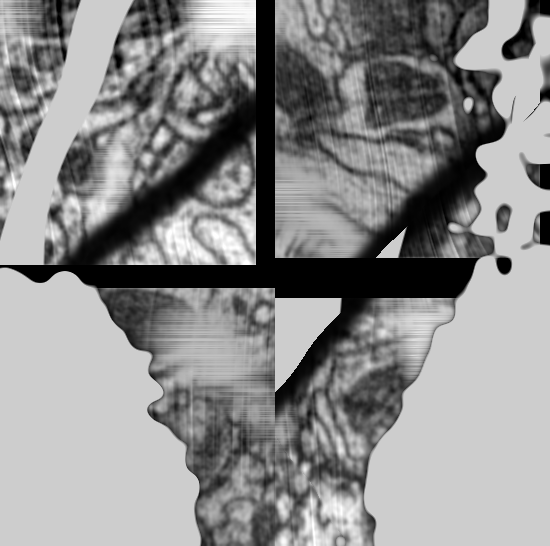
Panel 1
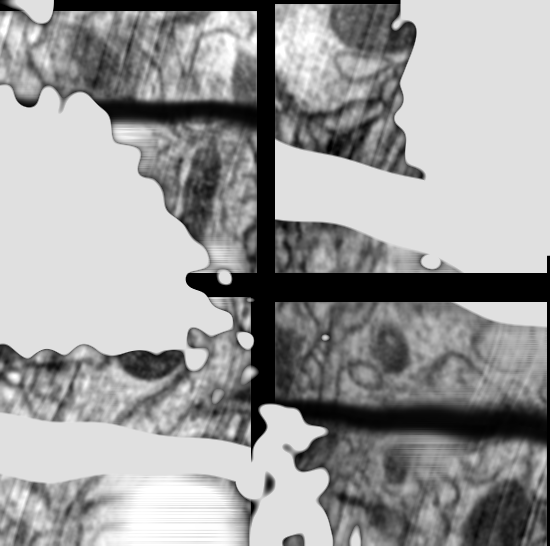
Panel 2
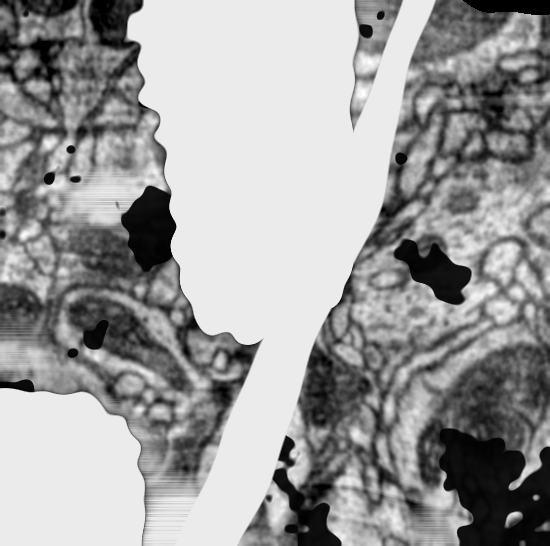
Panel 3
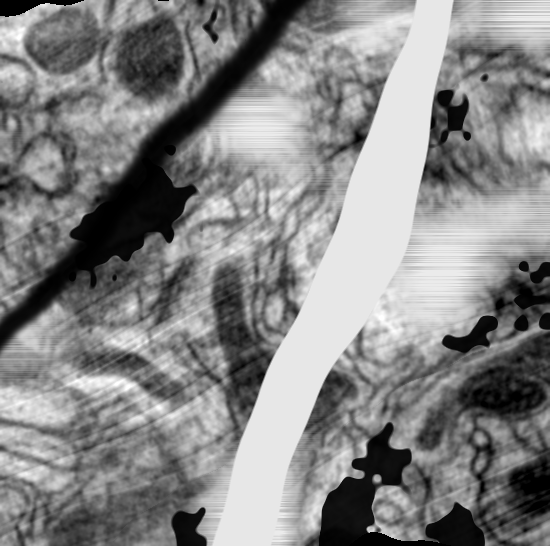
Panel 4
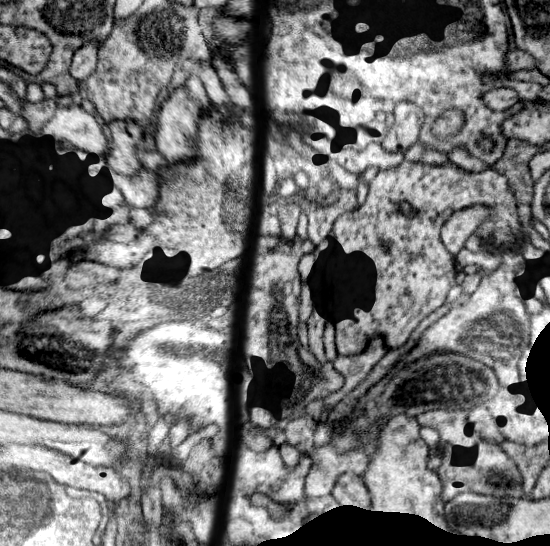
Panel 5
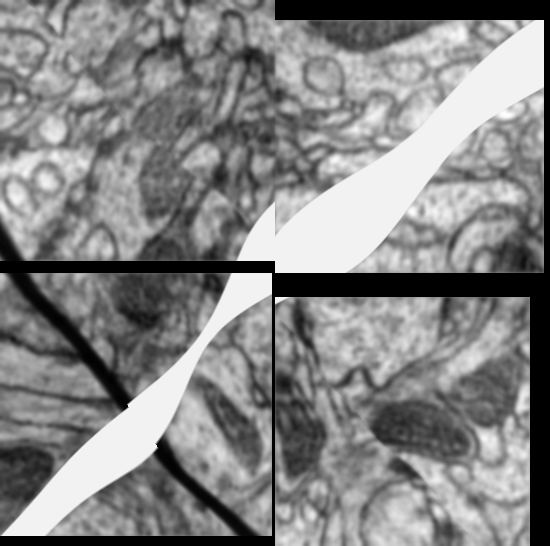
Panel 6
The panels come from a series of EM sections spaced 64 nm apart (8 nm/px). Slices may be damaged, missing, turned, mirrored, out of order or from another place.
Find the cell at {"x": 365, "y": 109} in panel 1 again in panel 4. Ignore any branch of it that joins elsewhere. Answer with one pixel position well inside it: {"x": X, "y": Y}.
{"x": 95, "y": 361}

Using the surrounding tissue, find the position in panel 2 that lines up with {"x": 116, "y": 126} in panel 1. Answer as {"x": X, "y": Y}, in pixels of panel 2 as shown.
{"x": 372, "y": 121}

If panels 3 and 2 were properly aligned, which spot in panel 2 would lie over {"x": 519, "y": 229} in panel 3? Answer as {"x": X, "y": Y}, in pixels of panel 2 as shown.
{"x": 471, "y": 345}

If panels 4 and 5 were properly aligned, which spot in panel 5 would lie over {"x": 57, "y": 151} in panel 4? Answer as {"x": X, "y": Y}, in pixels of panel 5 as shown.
{"x": 87, "y": 114}

